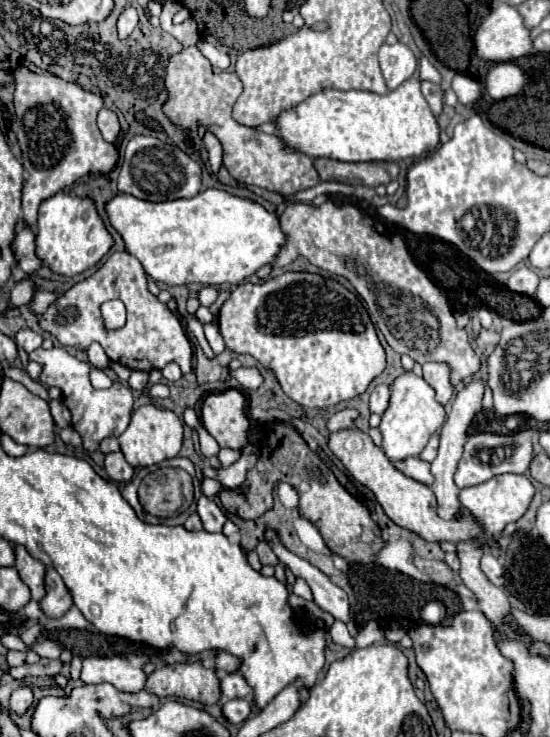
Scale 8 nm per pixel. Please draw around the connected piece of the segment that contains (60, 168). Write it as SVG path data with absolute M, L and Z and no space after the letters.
M18 67L16 71L16 91L14 91L14 107L16 107L16 139L22 149L22 165L26 169L26 181L22 191L22 219L32 229L36 227L38 205L52 197L54 193L70 187L76 179L88 173L110 173L118 161L118 151L112 143L106 143L96 127L96 115L102 109L104 101L100 95L84 91L80 85L64 81L54 75L38 75L28 71L26 67Z

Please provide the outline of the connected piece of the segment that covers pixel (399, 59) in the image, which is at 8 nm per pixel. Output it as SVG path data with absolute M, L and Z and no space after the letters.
M400 41L394 45L384 43L380 47L378 57L380 57L380 69L386 79L388 89L396 89L400 83L410 79L416 71L416 65L418 65L412 49Z

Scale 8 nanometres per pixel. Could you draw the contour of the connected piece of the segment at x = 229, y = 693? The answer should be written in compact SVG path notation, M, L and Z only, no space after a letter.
M228 673L222 681L222 695L224 699L232 699L232 697L248 697L252 693L250 685L246 683L246 679L240 673Z

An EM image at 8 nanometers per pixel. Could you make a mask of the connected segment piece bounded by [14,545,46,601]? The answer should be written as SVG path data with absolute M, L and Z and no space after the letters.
M14 545L16 551L16 571L20 573L20 579L30 587L32 599L40 601L44 597L44 563L34 559L22 545Z

